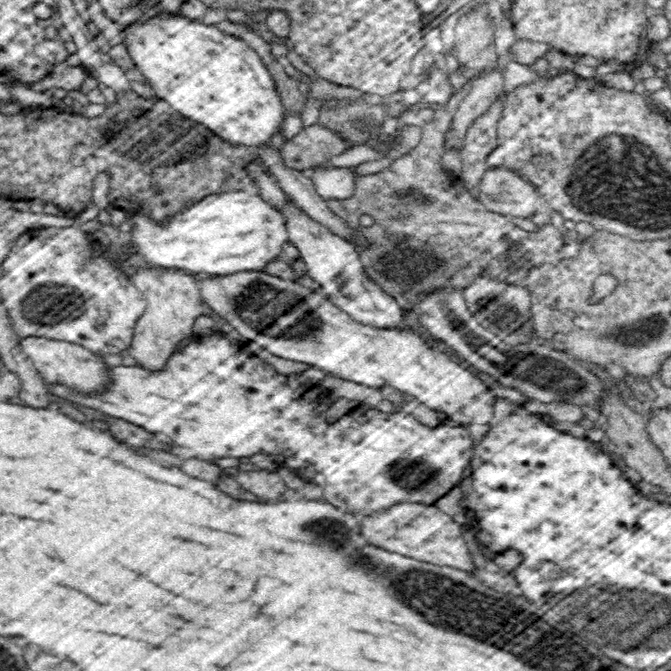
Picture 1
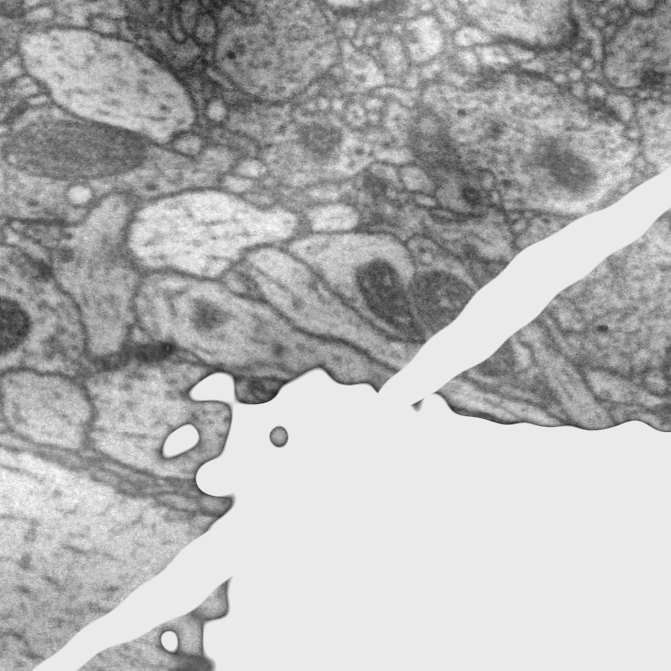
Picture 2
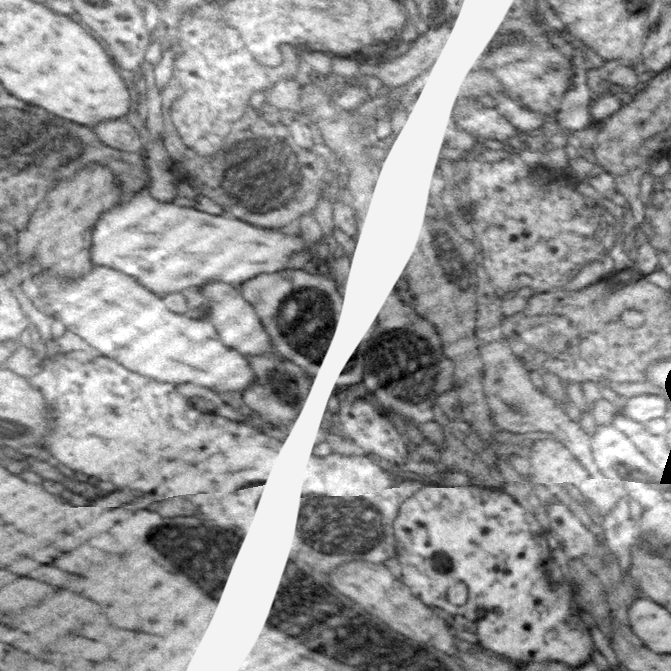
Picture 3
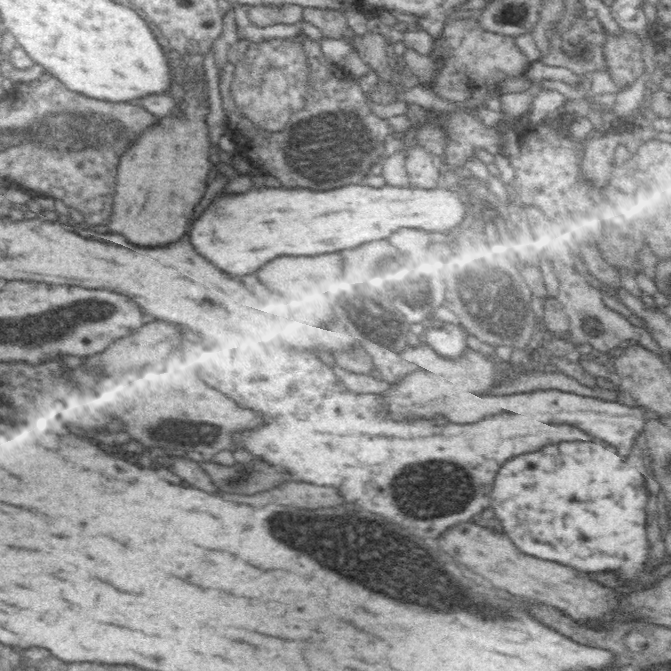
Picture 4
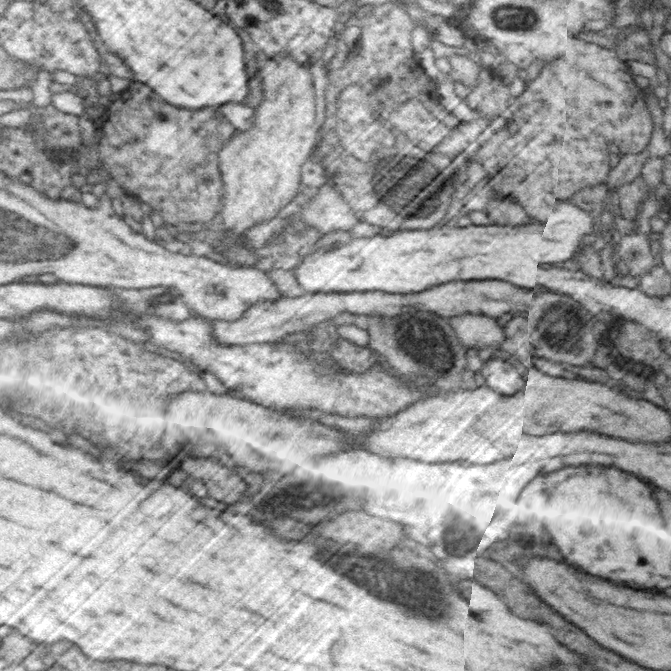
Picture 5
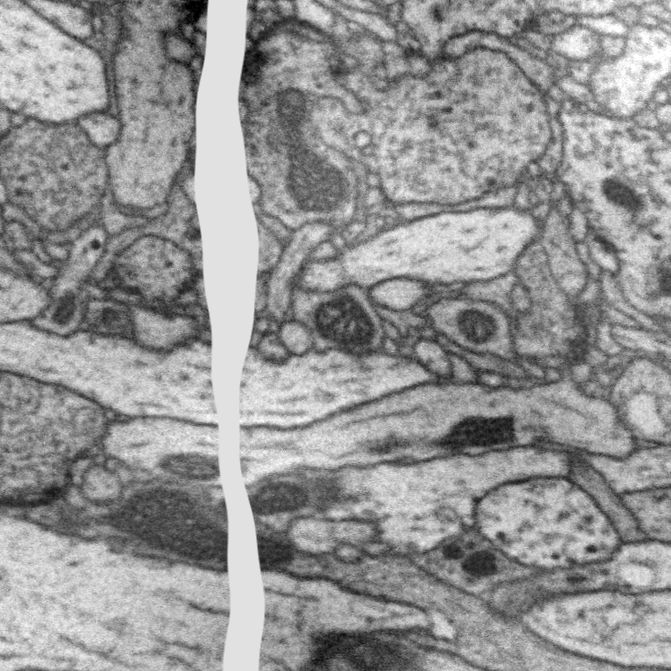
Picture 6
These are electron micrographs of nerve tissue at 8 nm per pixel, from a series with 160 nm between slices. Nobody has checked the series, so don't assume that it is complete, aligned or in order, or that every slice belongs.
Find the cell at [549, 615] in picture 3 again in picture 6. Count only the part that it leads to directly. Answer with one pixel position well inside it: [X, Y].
[551, 524]

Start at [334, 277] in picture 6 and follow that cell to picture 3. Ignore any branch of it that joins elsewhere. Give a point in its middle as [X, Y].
[166, 247]

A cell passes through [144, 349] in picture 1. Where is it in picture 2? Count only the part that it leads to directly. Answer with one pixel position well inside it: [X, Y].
[102, 292]

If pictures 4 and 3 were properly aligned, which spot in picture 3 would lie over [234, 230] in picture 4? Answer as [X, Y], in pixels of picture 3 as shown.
[164, 255]

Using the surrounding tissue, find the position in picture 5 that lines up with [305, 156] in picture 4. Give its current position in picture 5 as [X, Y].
[395, 190]

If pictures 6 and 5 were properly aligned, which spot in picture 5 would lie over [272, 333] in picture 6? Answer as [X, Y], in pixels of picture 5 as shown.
[343, 324]

